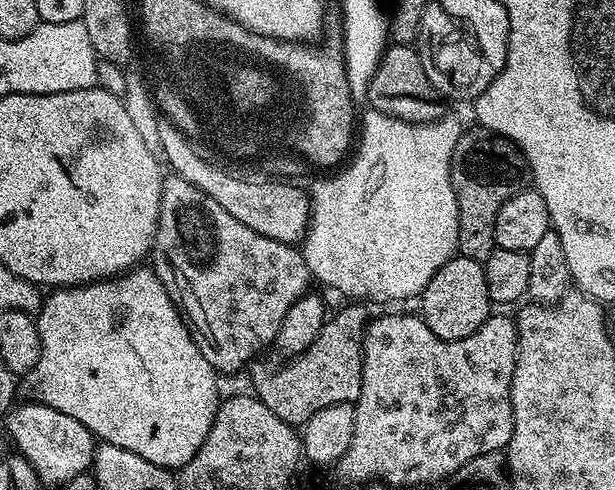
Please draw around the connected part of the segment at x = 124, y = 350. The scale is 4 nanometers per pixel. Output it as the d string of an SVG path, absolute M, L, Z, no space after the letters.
M141 264L113 277L101 278L99 282L86 282L82 286L56 288L49 294L52 295L49 298L47 295L41 301L39 311L35 315L40 337L40 355L38 364L32 369L30 375L31 397L35 401L41 402L43 406L49 406L58 412L66 412L66 416L74 416L74 420L81 422L100 442L109 442L118 448L138 452L138 456L142 456L142 460L150 460L150 464L165 466L167 470L175 471L177 468L184 467L192 459L194 452L198 452L198 448L202 448L202 444L214 424L218 405L218 397L216 398L218 374L208 363L206 356L202 356L199 341L194 337L189 323L182 317L166 283L156 275L155 269Z

